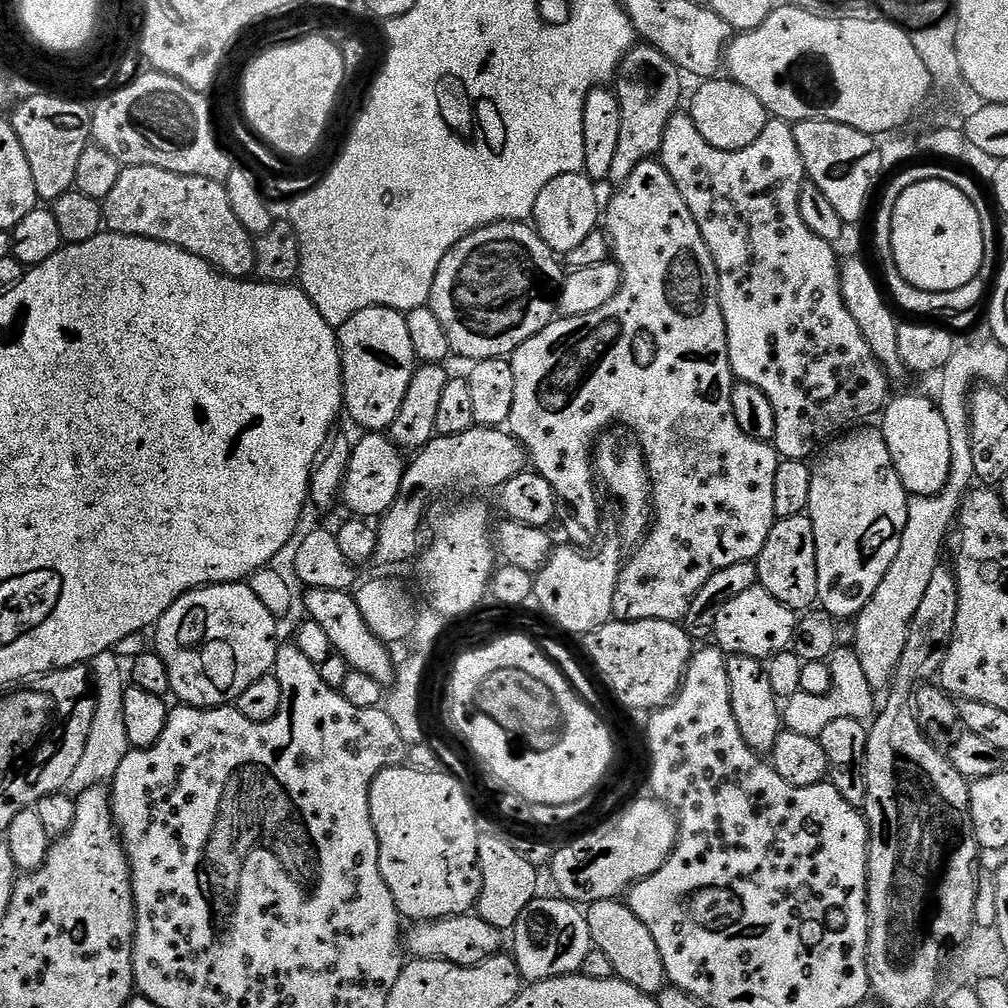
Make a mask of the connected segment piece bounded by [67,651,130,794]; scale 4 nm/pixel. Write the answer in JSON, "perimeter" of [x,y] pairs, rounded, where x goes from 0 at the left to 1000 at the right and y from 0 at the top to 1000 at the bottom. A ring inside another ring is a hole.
{"perimeter":[[[114,646],[97,649],[89,657],[91,678],[95,685],[95,703],[89,720],[89,732],[85,732],[85,744],[77,761],[73,763],[73,772],[69,772],[66,785],[71,788],[84,786],[87,782],[106,779],[121,760],[121,752],[129,745],[125,732],[125,715],[121,712],[121,692],[125,682],[125,667],[119,664],[119,655]]]}

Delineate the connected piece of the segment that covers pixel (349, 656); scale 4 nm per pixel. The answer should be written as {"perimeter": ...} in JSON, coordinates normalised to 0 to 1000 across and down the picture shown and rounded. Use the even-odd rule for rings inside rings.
{"perimeter":[[[309,583],[303,586],[302,597],[305,612],[315,617],[327,633],[330,646],[341,651],[350,666],[365,669],[382,681],[388,680],[393,659],[387,651],[386,642],[363,620],[352,592],[346,586]]]}

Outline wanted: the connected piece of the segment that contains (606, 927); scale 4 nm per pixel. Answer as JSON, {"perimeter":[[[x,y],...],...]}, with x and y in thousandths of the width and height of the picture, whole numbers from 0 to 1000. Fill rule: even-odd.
{"perimeter":[[[618,892],[584,897],[581,908],[587,936],[590,940],[597,942],[597,946],[601,946],[601,950],[605,950],[611,963],[610,971],[625,974],[625,978],[629,978],[629,982],[637,982],[637,986],[654,989],[661,979],[663,967],[657,946],[653,946],[653,938],[637,911],[633,911],[633,907],[629,907],[629,903],[625,903]]]}

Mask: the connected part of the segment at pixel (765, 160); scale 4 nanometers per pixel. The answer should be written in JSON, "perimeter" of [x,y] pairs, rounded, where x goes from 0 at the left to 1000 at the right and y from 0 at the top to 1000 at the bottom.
{"perimeter":[[[672,110],[665,117],[661,125],[661,133],[657,133],[657,145],[653,152],[655,164],[669,177],[669,185],[673,185],[681,204],[685,204],[685,212],[688,212],[688,220],[692,220],[692,228],[696,228],[696,236],[704,248],[712,268],[712,284],[714,285],[714,303],[716,315],[720,319],[720,339],[722,340],[722,354],[726,364],[726,372],[731,378],[752,383],[760,395],[764,395],[764,403],[768,403],[768,431],[770,432],[768,443],[779,456],[801,457],[802,452],[809,453],[814,442],[830,436],[834,431],[848,426],[854,419],[861,419],[865,412],[876,410],[882,396],[881,380],[883,374],[871,355],[866,353],[859,335],[855,335],[855,327],[851,327],[851,319],[847,319],[847,312],[839,308],[839,300],[835,296],[833,287],[833,262],[829,258],[829,250],[822,239],[812,236],[800,220],[796,220],[796,208],[792,204],[794,189],[800,182],[800,172],[796,153],[792,153],[792,141],[788,141],[787,124],[781,119],[763,118],[760,129],[752,133],[752,141],[744,141],[731,151],[712,149],[692,133],[692,125],[688,125],[686,114],[682,110]]]}

